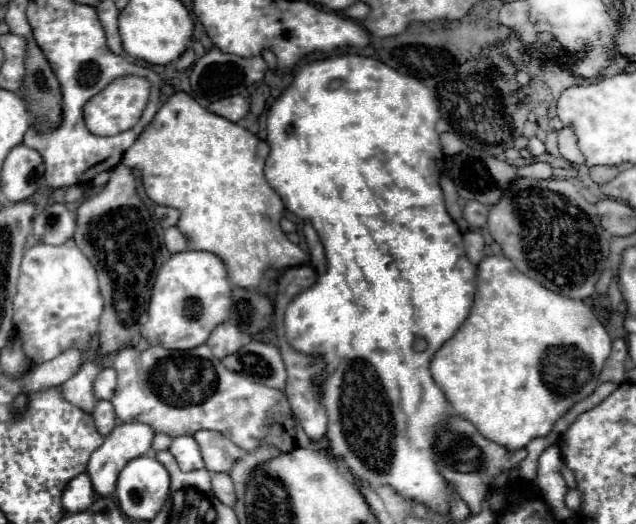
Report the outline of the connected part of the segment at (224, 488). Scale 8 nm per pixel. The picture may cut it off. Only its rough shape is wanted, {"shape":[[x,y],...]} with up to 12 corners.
{"shape":[[211,474],[213,494],[227,506],[237,496],[229,474]]}

